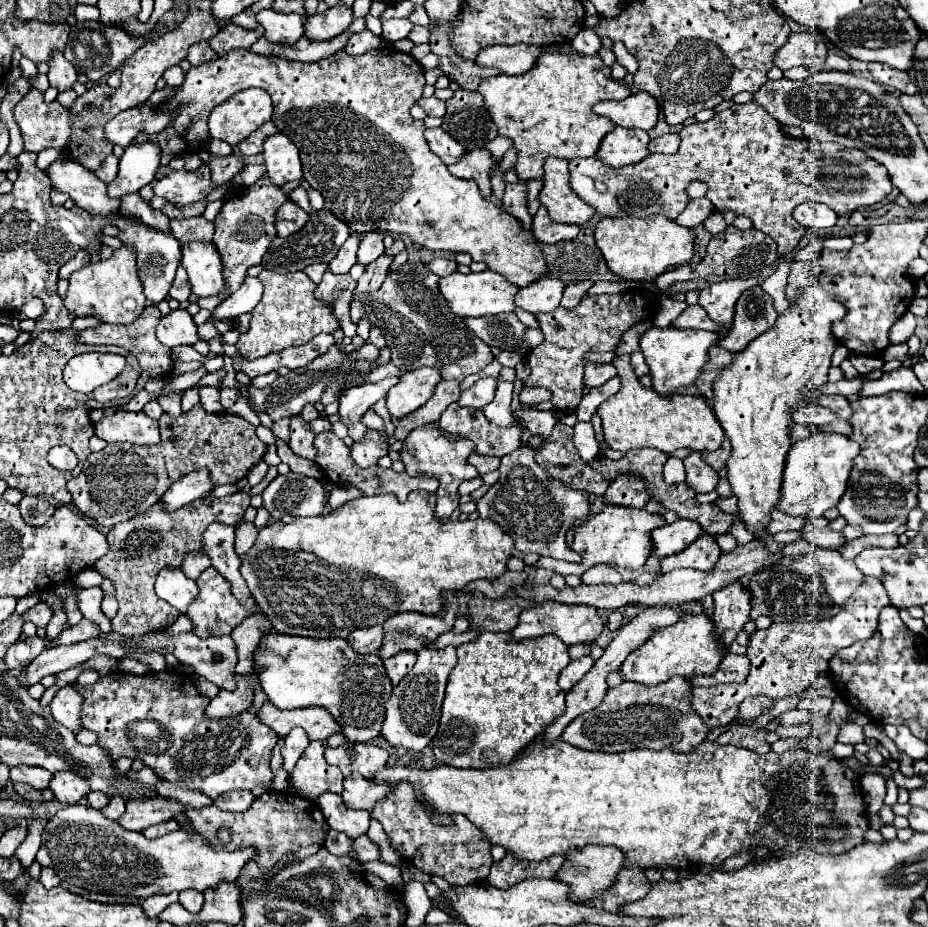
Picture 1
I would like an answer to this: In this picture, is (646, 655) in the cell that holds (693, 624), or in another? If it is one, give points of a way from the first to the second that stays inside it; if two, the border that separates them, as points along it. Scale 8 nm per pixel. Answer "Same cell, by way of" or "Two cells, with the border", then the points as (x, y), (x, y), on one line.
Same cell, by way of (657, 652)

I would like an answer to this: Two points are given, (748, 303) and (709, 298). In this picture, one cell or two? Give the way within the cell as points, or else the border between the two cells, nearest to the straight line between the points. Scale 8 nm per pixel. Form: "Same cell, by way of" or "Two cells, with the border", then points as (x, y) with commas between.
Two cells, with the border (719, 338), (724, 338), (731, 329), (736, 301), (738, 301), (740, 295), (750, 287), (760, 286)

